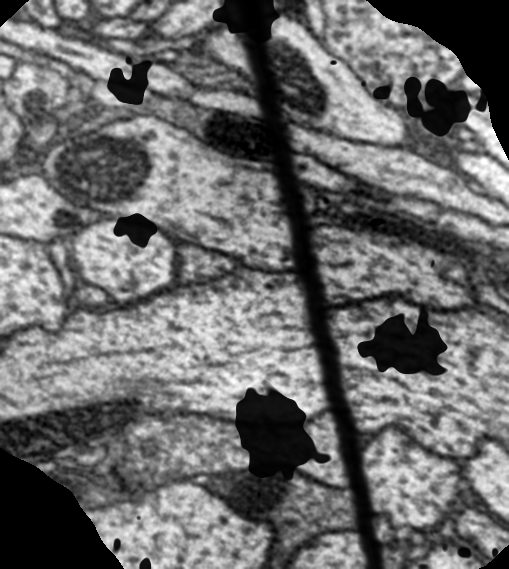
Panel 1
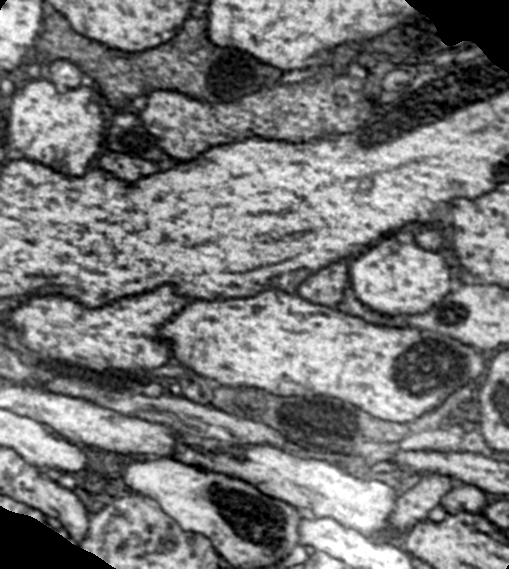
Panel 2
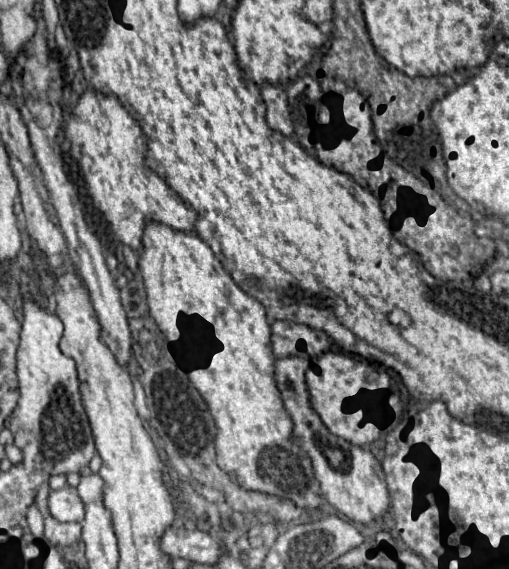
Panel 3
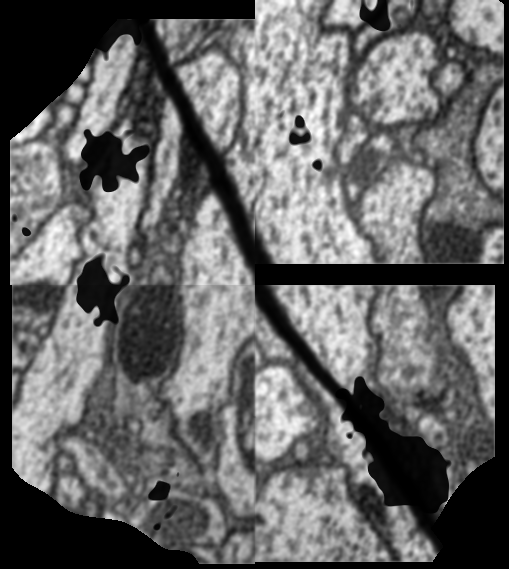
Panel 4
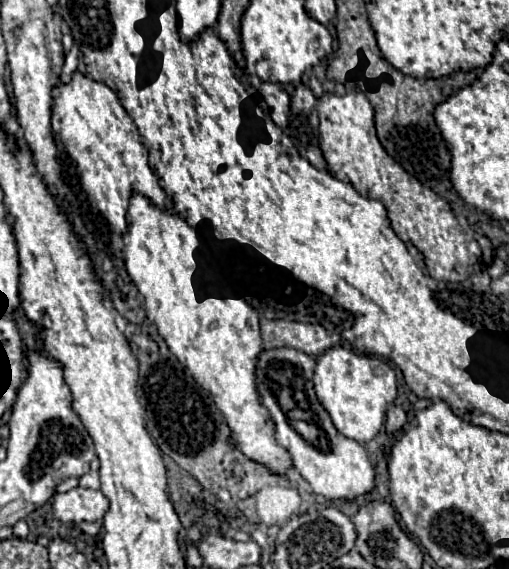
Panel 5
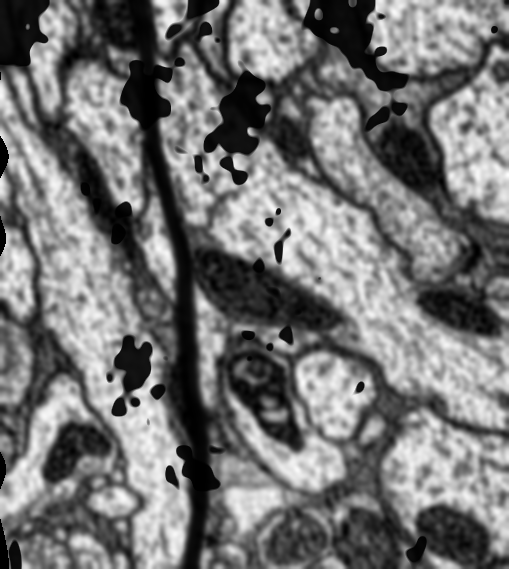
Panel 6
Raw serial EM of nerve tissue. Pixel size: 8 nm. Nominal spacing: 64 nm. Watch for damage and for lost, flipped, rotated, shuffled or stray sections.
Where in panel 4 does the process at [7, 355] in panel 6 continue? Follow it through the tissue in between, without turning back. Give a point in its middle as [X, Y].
[20, 191]

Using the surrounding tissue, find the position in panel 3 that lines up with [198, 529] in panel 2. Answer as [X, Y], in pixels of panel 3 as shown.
[22, 379]

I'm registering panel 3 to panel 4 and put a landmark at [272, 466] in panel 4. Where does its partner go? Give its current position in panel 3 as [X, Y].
[379, 440]

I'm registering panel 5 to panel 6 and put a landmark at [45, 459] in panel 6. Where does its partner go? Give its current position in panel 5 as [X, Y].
[24, 461]

